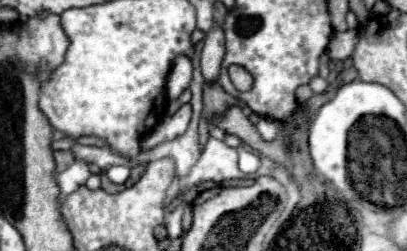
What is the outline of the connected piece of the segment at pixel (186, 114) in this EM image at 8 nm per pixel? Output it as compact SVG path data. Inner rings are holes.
M182 105L172 117L164 117L158 121L158 125L142 139L140 143L140 149L142 151L148 151L164 141L172 141L176 139L178 135L182 135L186 131L186 125L190 123L190 105Z

